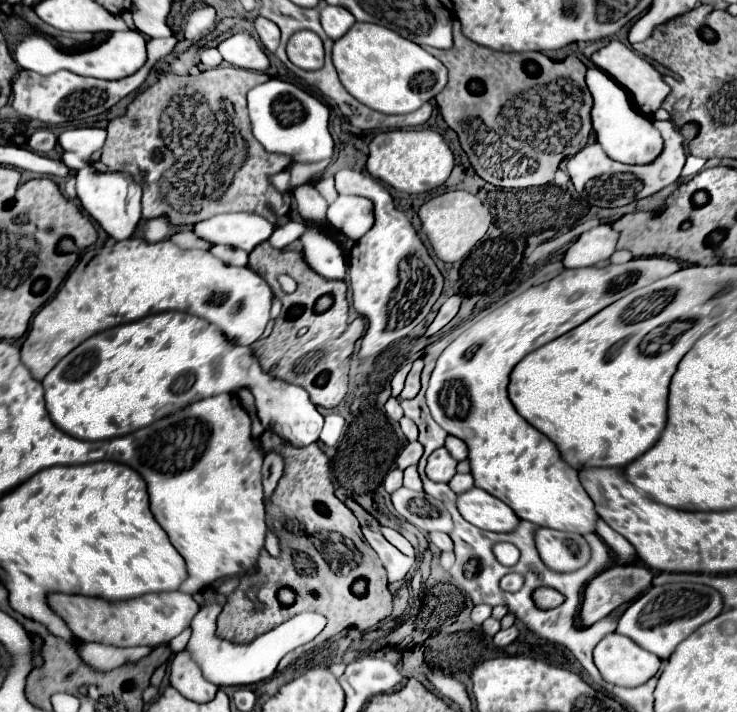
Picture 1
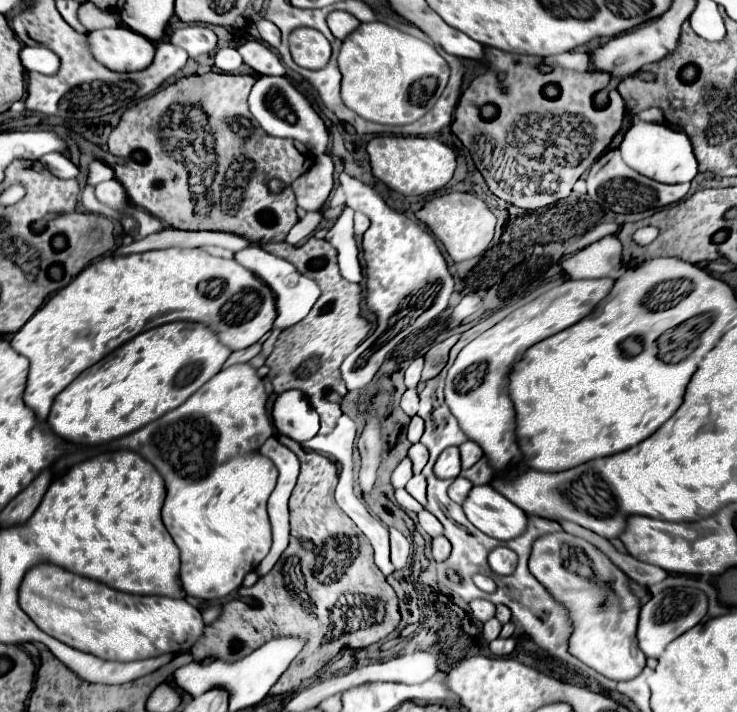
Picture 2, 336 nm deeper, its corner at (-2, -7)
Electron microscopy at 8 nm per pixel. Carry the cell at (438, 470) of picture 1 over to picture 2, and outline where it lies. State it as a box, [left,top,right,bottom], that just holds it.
[433,447,461,479]

